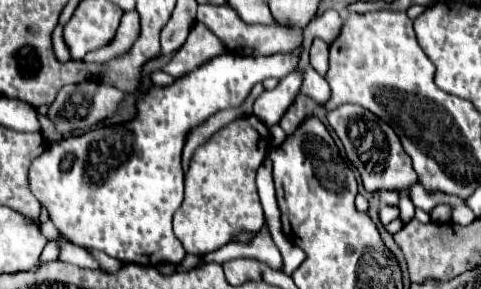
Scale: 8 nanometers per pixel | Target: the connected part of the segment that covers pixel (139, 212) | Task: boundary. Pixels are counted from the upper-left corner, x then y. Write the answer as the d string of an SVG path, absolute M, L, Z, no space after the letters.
M302 45L288 53L276 53L266 57L244 57L226 53L208 61L208 65L202 65L202 69L192 71L184 79L176 79L170 87L152 89L148 95L138 99L138 115L134 121L124 125L100 127L82 137L62 139L54 145L50 143L46 153L42 153L42 157L36 157L28 169L28 187L32 195L48 211L48 217L56 225L60 235L78 247L102 251L122 261L124 265L182 265L182 261L186 259L186 249L172 231L172 215L180 207L184 197L184 171L180 165L180 155L188 129L196 127L220 109L242 107L256 83L262 83L268 77L286 77L298 67L300 55Z

